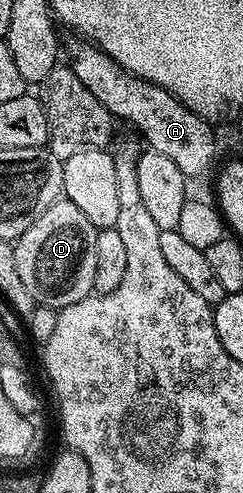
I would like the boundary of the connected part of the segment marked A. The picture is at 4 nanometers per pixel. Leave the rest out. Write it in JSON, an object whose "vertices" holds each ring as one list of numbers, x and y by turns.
{"vertices":[[83,40,72,41,76,42,70,43,69,46,67,43,66,46,67,65,72,67,74,76,78,76,78,80,82,80,86,88,90,88,91,94,98,99,98,104,102,104,102,108,106,108,106,112,110,112,113,119,120,121,121,118,122,121,129,122,148,141,147,145,151,149,162,152,162,156,170,156,170,160,174,160,174,164,178,164,178,168,182,168,182,172,189,179,196,178,211,168,212,161,216,158,216,138,212,135,213,127,209,123,199,118,194,112,190,112,190,108,186,108,186,104,179,102,170,92,166,92,166,88,141,78,135,78,129,70,121,68,100,47]]}

